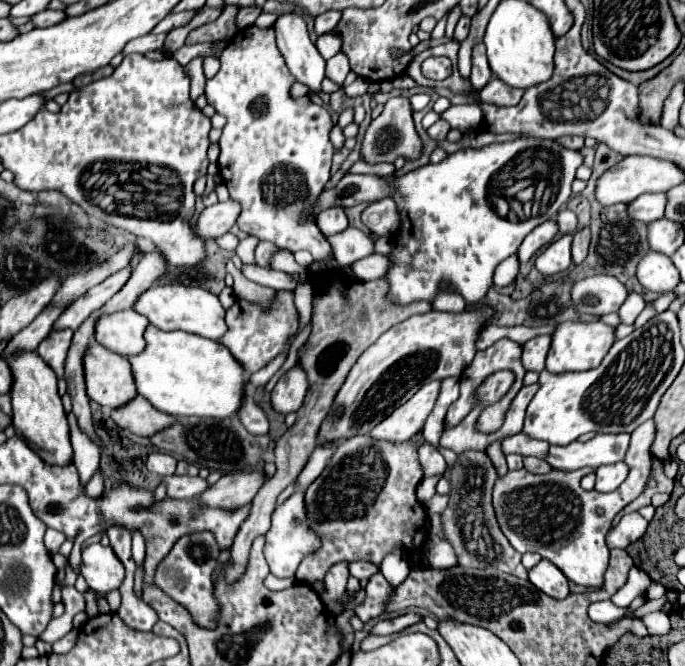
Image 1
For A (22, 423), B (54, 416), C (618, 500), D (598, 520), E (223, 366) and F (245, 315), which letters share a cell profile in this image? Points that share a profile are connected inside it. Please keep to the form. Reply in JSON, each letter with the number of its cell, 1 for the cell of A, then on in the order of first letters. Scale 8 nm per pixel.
{"A":1,"B":1,"C":2,"D":2,"E":3,"F":4}

